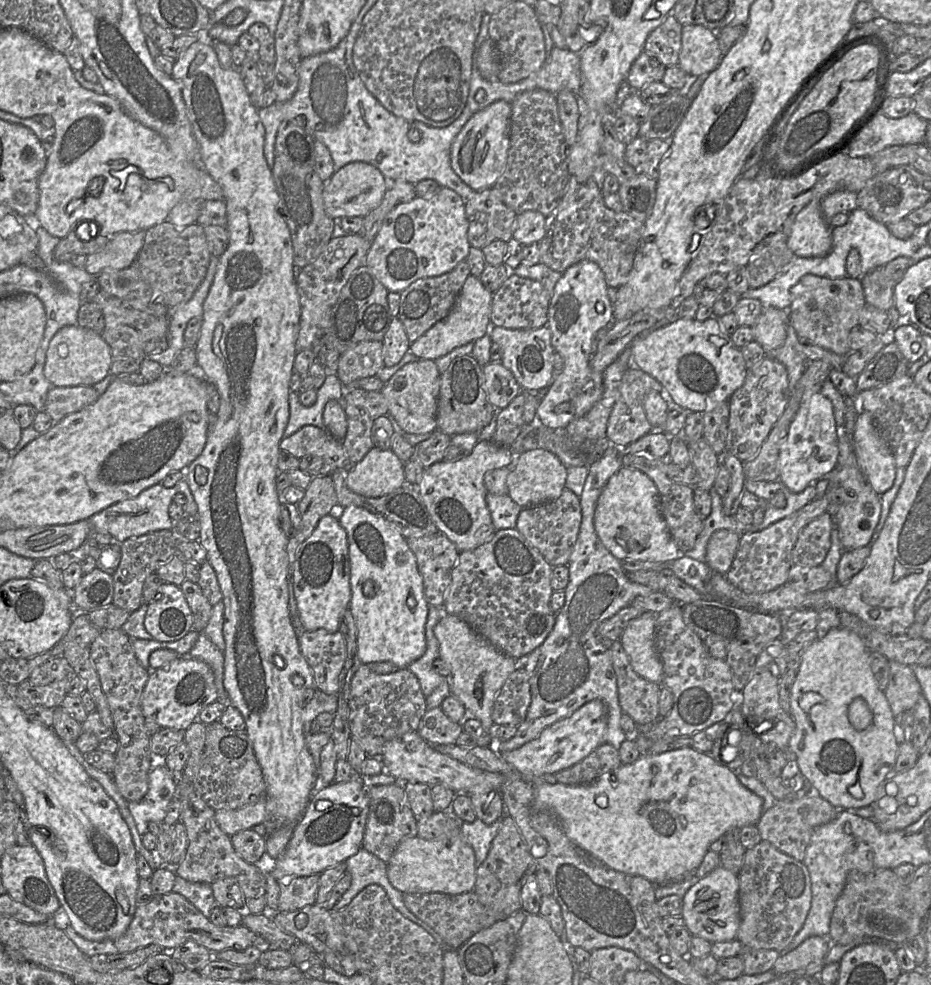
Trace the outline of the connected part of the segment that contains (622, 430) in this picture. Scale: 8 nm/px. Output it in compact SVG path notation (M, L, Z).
M633 366L626 370L618 390L618 399L613 406L607 426L606 437L612 445L625 448L652 432L653 427L646 417L643 403L650 392L660 393L662 389L663 386L660 382L638 367Z

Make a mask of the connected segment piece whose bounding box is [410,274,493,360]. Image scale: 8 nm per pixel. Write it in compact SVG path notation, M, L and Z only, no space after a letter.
M469 275L449 314L410 345L410 352L420 359L436 360L453 349L474 342L489 334L491 324L491 305L493 293L480 281L479 277Z

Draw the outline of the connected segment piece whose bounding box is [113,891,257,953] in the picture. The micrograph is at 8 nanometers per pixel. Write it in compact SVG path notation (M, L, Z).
M173 891L153 895L149 902L136 907L126 931L113 940L118 953L132 952L139 947L158 945L164 950L193 941L216 953L226 949L241 950L253 945L257 935L243 925L218 927L212 924L191 902Z

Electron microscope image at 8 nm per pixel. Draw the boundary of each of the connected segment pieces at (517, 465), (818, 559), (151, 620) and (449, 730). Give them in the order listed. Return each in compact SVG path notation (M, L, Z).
M534 449L521 453L512 463L507 477L508 494L523 508L557 499L566 487L567 467L553 453Z
M826 511L801 530L792 550L792 563L799 566L821 566L830 547L834 518Z
M163 583L148 602L144 627L156 641L176 641L192 630L193 615L180 587Z
M441 706L427 709L418 726L419 735L431 745L456 744L462 731L462 723L451 721Z

